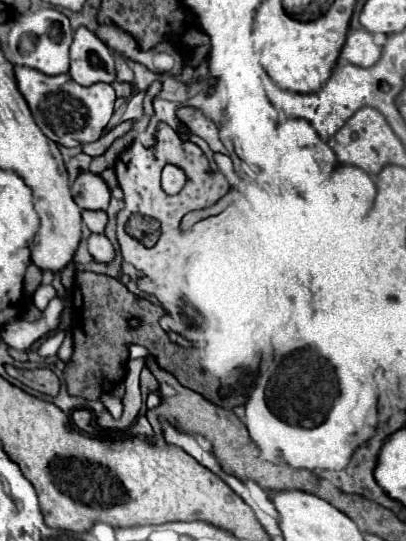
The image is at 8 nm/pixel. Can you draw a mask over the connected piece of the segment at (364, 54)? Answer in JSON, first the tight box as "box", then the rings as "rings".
{"box":[342,29,382,67],"rings":[[[358,29],[350,31],[342,49],[342,57],[358,67],[372,67],[378,61],[378,55],[382,55],[382,49],[372,41],[372,33]]]}

